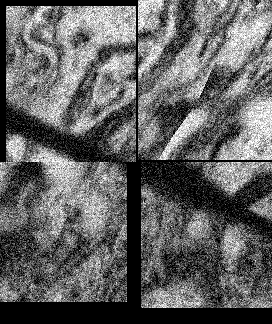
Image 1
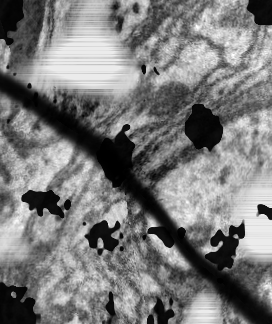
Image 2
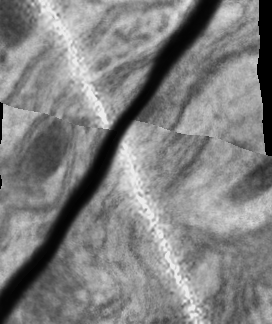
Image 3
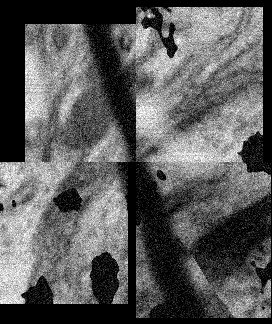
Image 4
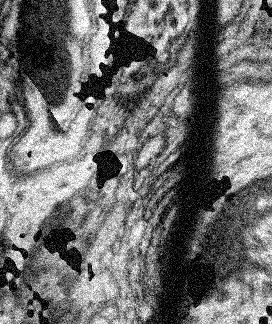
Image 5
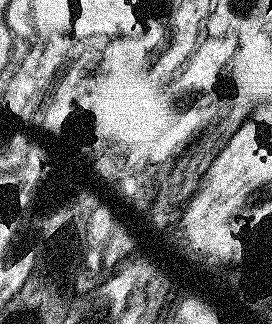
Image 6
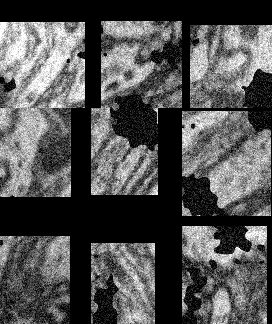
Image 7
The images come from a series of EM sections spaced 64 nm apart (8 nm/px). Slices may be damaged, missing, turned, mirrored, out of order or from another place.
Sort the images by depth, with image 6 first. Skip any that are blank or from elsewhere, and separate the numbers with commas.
6, 3, 1, 7, 4, 5, 2

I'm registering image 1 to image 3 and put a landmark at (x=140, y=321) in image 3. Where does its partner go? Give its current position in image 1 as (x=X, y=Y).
(x=151, y=252)

